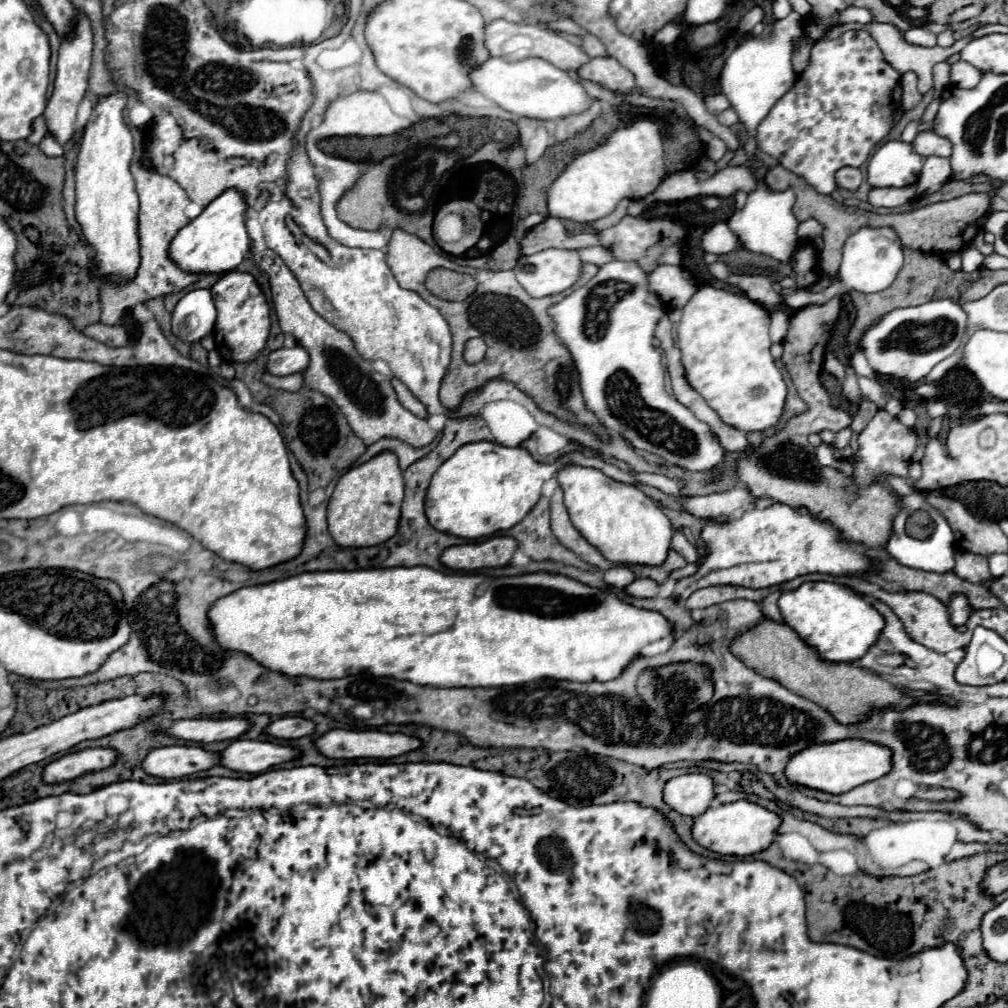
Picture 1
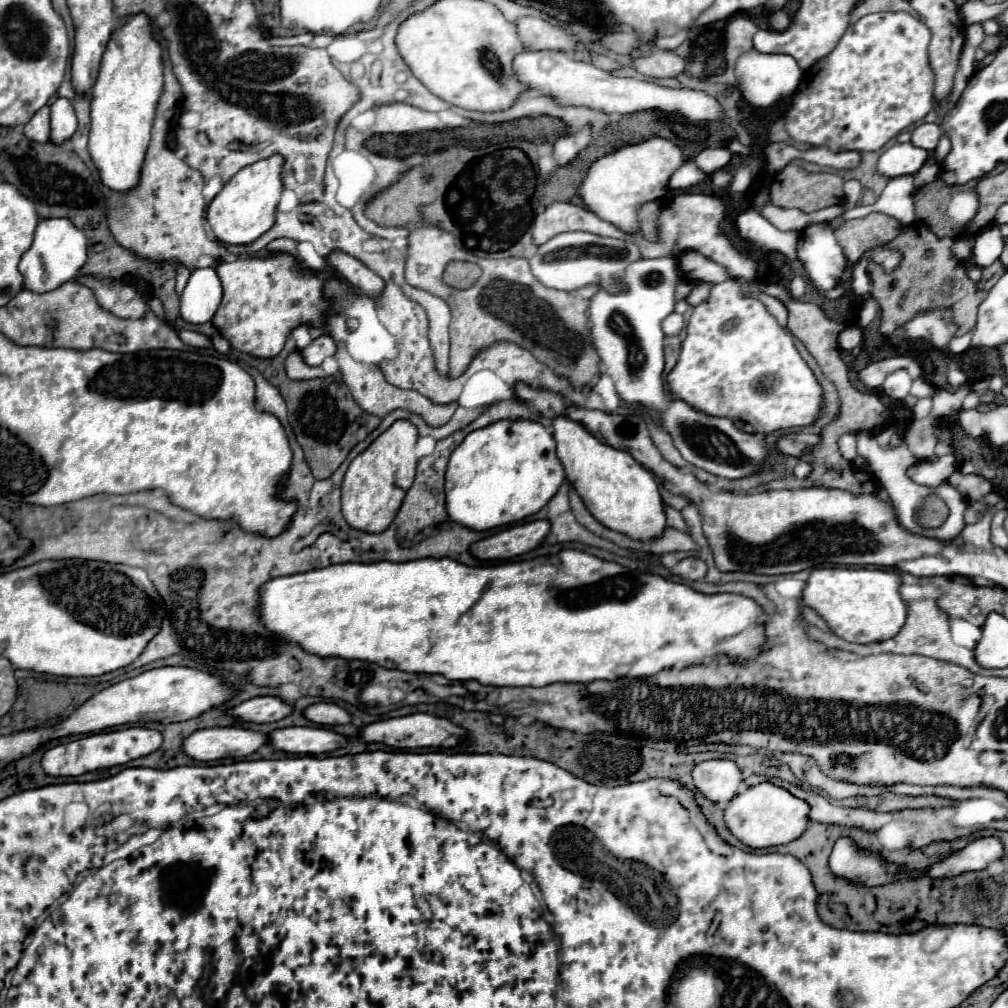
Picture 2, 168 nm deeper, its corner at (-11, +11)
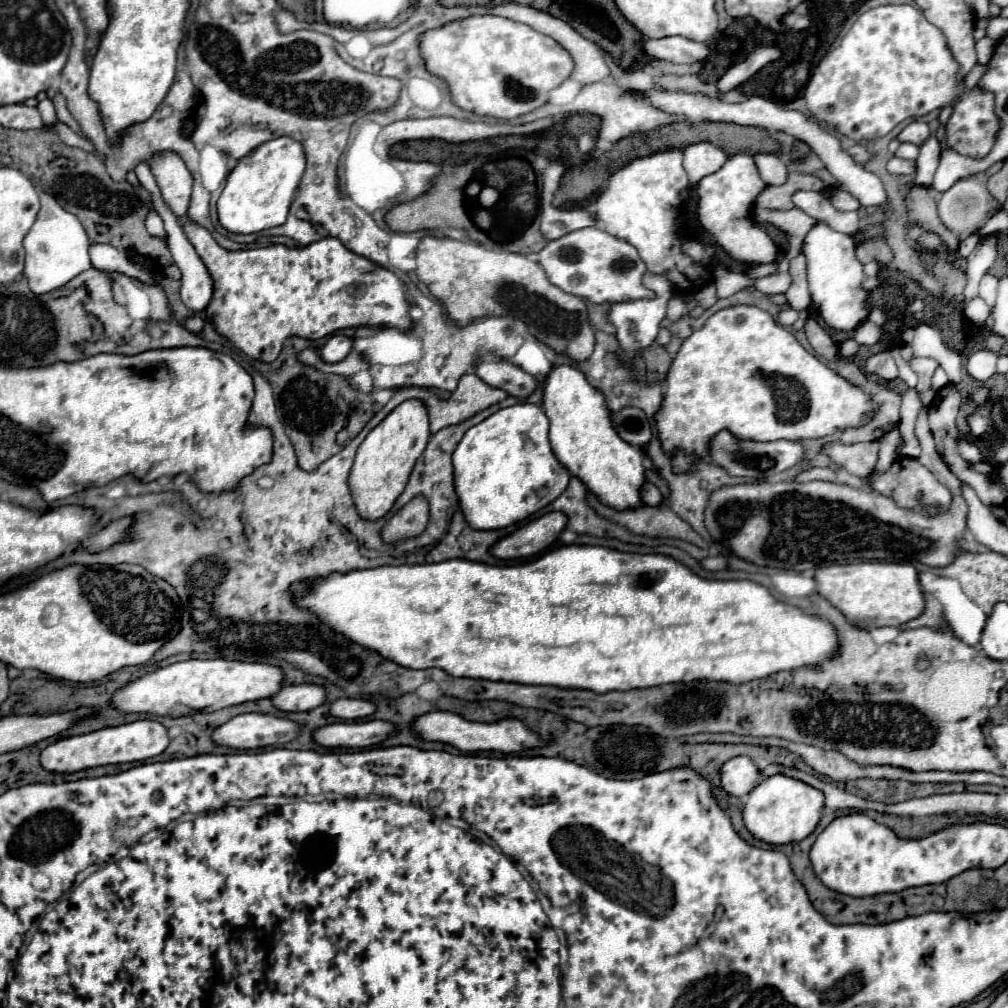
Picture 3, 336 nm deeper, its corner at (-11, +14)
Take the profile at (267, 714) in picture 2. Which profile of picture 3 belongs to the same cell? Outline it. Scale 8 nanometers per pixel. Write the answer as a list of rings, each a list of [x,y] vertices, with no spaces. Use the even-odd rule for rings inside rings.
[[[314,684],[284,686],[280,694],[274,694],[272,704],[282,712],[304,712],[320,706],[326,700],[326,690]]]

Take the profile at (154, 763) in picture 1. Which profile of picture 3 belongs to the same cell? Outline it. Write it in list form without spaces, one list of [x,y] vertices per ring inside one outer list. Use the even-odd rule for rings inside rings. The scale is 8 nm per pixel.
[[[252,712],[240,714],[224,726],[218,726],[212,732],[212,742],[216,742],[216,746],[228,746],[234,750],[254,750],[274,744],[286,744],[294,740],[298,732],[300,726],[296,722]]]

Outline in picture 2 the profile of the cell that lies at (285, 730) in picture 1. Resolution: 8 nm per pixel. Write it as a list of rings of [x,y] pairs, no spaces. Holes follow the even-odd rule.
[[[314,703],[314,705],[310,705],[310,707],[304,709],[304,715],[312,723],[316,723],[316,725],[328,725],[328,727],[352,721],[352,715],[344,707],[340,707],[336,703]]]

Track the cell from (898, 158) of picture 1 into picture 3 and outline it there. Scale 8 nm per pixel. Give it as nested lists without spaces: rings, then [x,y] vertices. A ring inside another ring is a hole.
[[[900,144],[900,148],[896,150],[898,158],[904,158],[904,160],[916,160],[918,158],[918,146],[914,144]]]

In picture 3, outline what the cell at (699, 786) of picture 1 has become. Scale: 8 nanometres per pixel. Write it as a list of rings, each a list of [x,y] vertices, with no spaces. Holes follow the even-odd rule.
[[[748,756],[730,758],[720,768],[720,784],[730,796],[746,796],[760,780],[762,774]]]

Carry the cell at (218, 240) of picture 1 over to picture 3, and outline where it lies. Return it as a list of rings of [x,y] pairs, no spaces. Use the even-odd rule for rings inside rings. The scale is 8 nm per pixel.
[[[282,136],[252,150],[248,156],[238,160],[218,198],[216,208],[220,226],[232,234],[252,234],[284,224],[304,168],[304,148],[294,138]]]

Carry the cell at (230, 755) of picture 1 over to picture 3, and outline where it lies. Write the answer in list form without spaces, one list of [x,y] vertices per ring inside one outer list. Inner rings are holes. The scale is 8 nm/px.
[[[382,720],[334,722],[316,728],[312,738],[324,748],[366,748],[372,744],[380,744],[392,730],[394,724]]]

